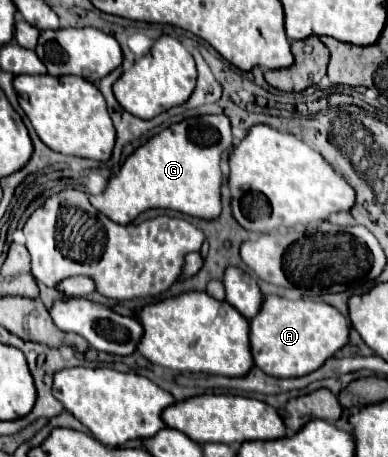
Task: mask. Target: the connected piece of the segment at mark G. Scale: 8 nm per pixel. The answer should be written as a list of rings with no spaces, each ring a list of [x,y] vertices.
[[[224,114],[186,118],[142,144],[120,168],[100,196],[90,196],[96,210],[116,224],[130,224],[150,208],[170,208],[200,220],[216,220],[222,212],[222,156],[232,148],[230,118]]]

